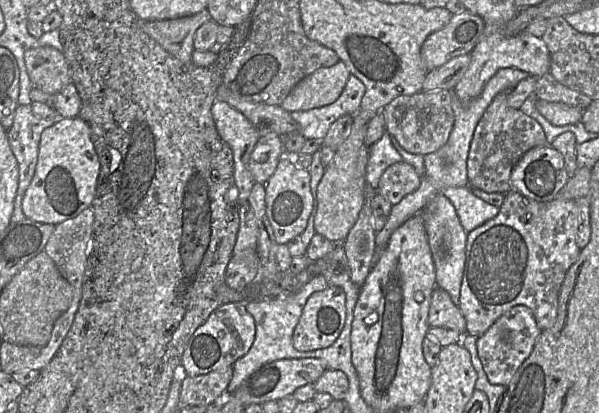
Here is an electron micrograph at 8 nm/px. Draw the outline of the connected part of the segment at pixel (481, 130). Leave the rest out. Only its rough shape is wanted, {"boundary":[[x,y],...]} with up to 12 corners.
{"boundary":[[497,94],[477,123],[470,188],[506,194],[541,125]]}

